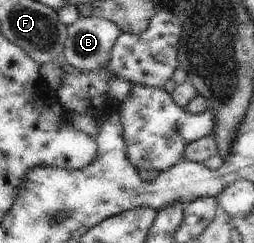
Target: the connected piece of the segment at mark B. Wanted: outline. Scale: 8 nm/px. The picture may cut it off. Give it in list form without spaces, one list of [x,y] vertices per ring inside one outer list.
[[[80,16],[68,26],[64,61],[82,72],[97,72],[111,59],[111,51],[121,29],[109,19]]]

